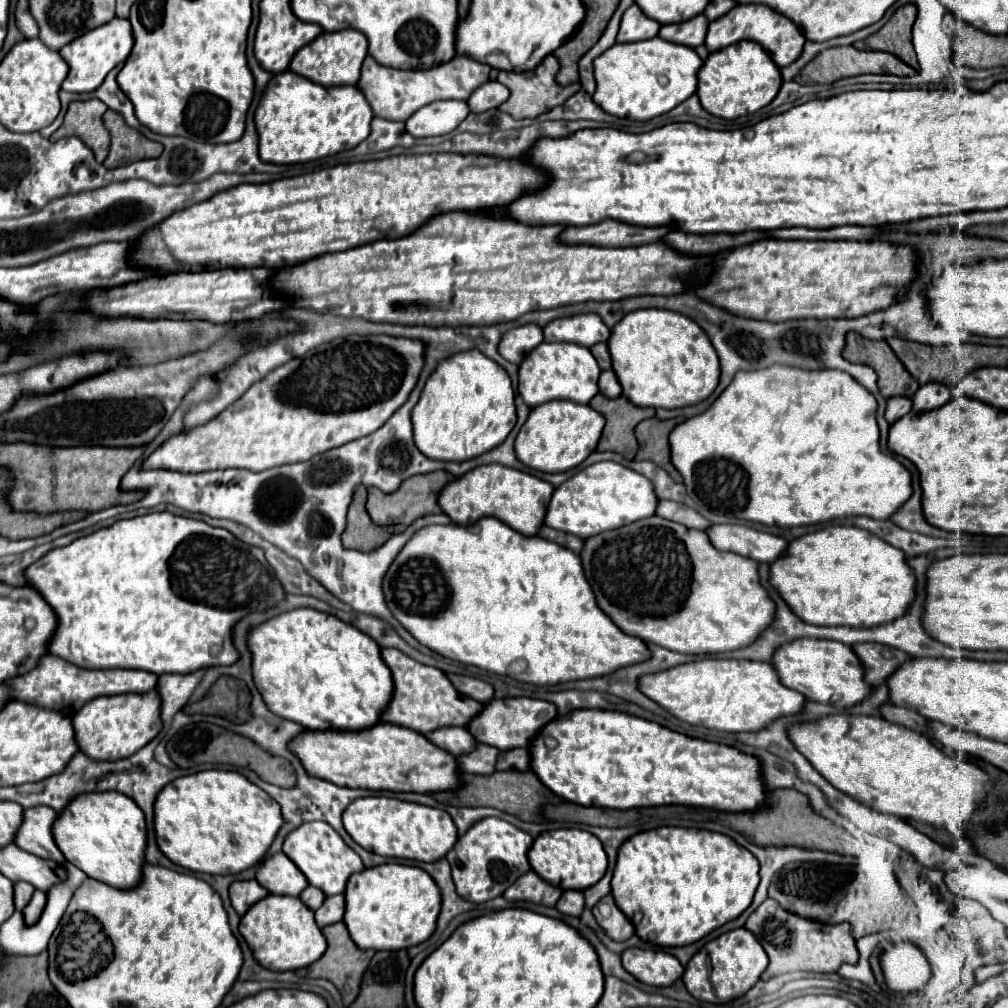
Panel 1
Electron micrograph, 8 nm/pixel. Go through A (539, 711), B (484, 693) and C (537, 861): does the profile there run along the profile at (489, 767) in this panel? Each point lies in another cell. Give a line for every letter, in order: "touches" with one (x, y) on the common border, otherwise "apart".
A: touches (490, 745)
B: apart
C: apart

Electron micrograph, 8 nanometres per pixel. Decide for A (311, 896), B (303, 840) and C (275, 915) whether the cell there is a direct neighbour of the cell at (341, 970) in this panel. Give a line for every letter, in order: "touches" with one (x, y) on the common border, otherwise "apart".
A: apart
B: apart
C: touches (322, 933)

